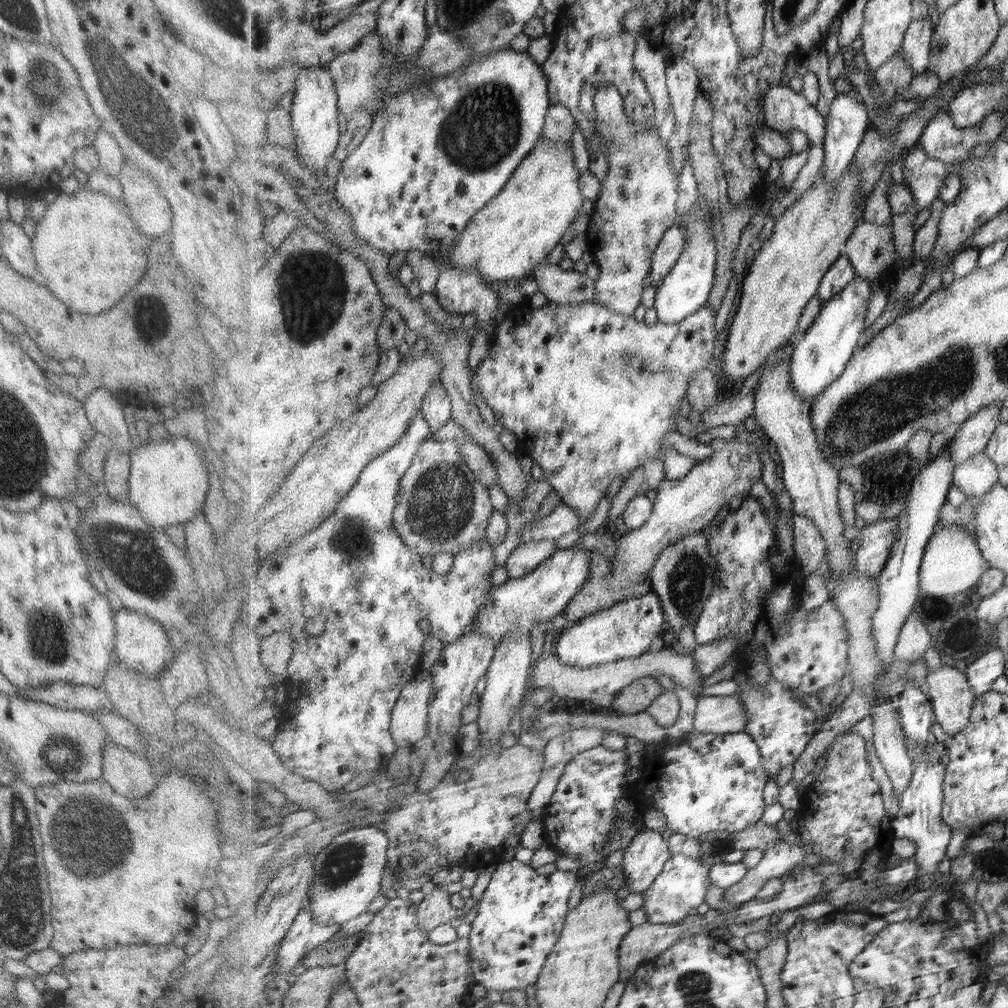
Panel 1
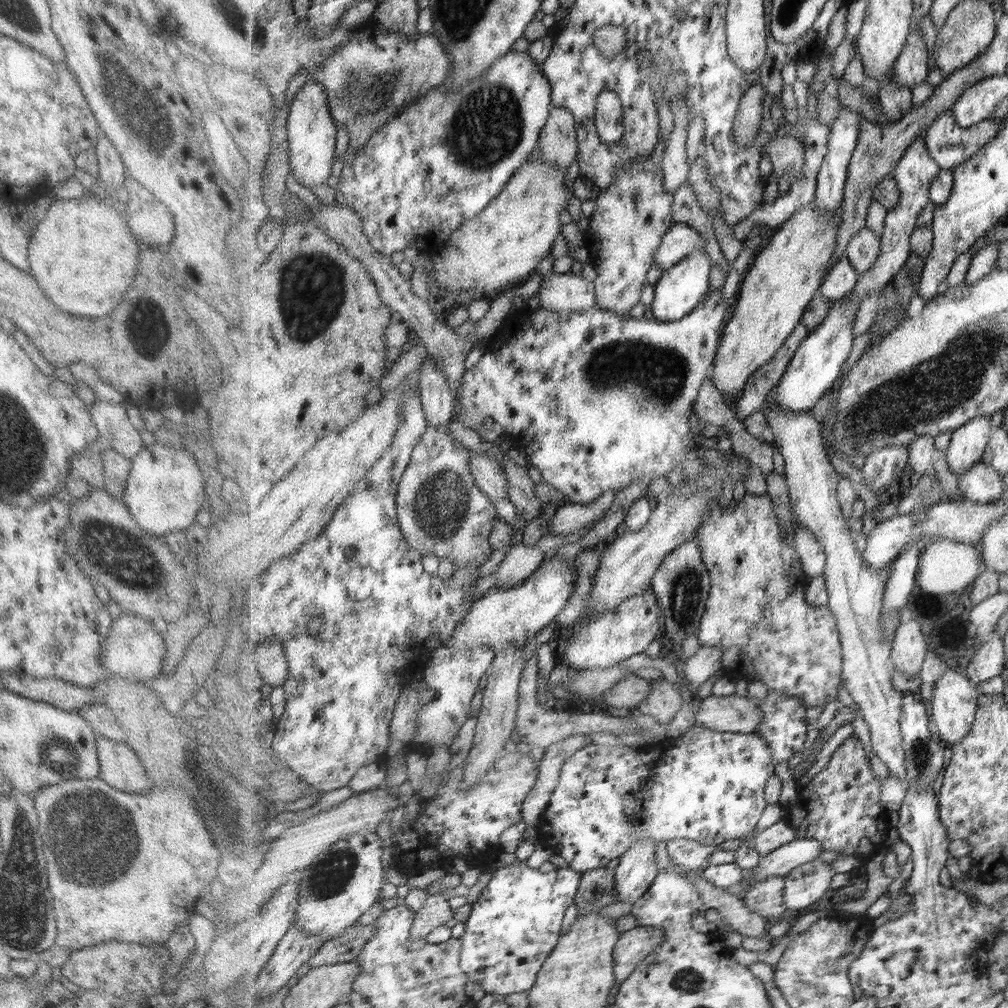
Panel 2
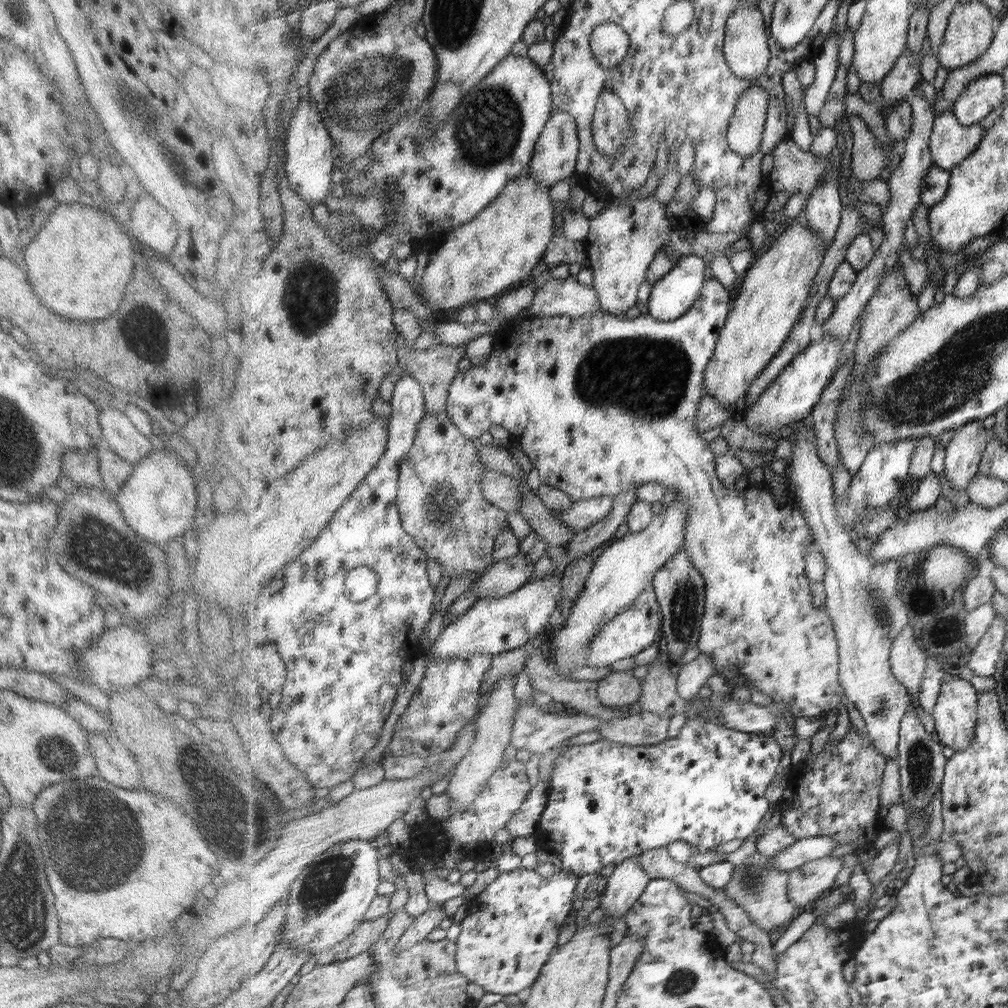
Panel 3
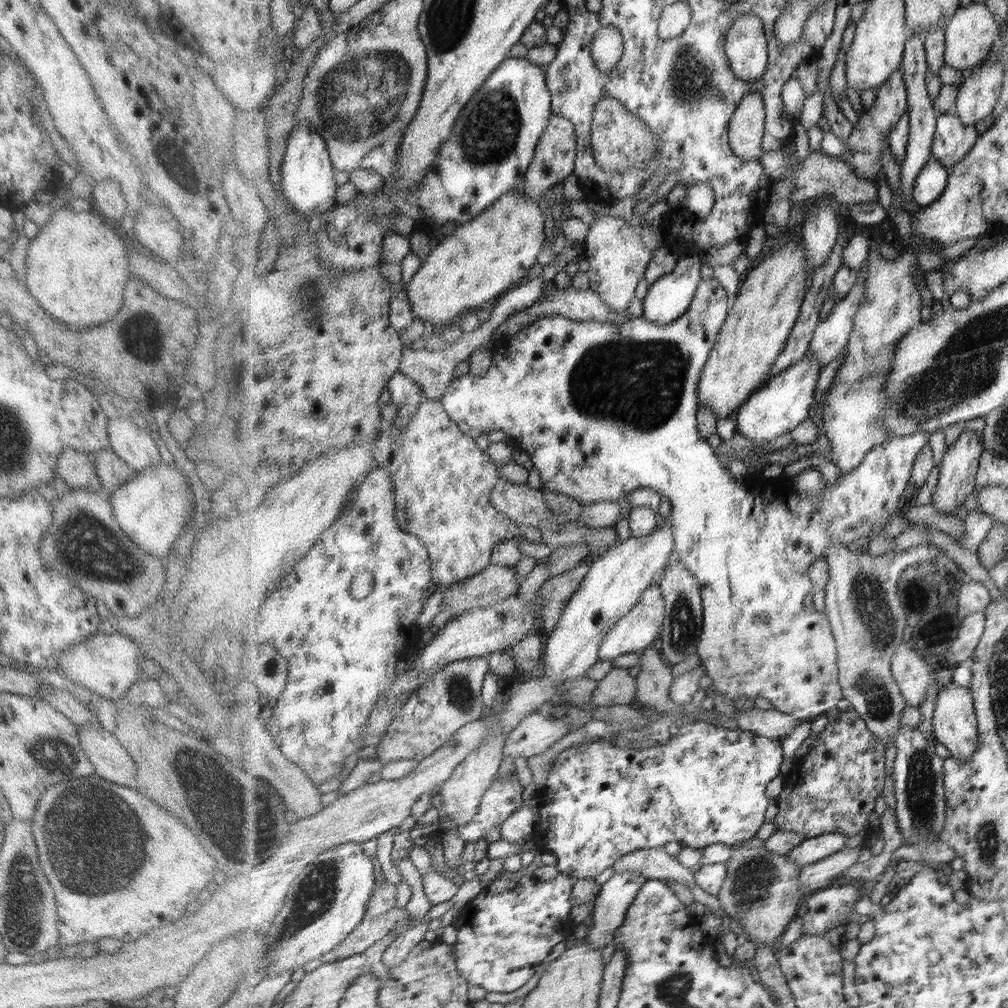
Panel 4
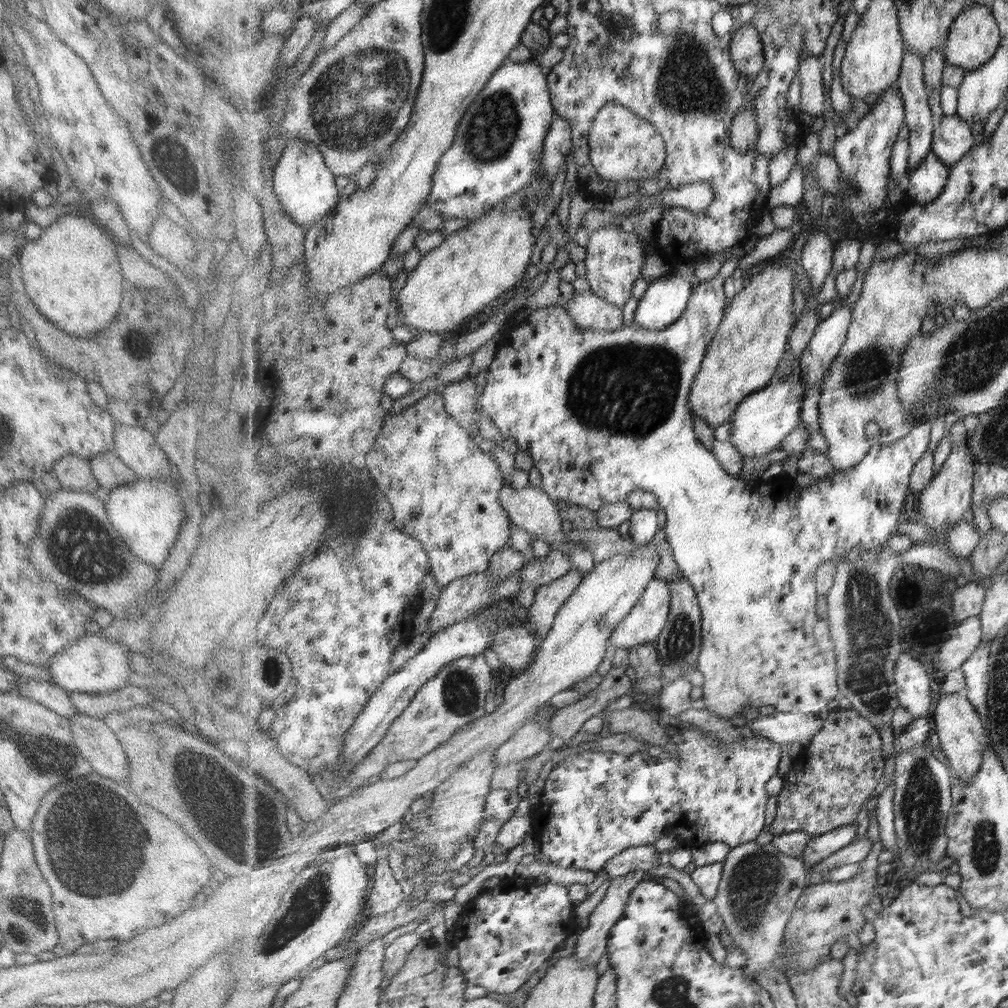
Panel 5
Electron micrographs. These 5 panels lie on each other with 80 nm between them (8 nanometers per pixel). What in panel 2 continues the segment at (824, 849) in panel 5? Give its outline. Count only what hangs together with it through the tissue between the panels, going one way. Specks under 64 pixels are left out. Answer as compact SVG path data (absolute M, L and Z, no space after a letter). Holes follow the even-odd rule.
M807 838L796 839L774 850L769 856L762 857L761 862L754 869L751 879L739 883L732 891L743 900L749 886L753 886L755 881L769 875L786 877L795 867L819 858L823 850L821 841L807 840Z

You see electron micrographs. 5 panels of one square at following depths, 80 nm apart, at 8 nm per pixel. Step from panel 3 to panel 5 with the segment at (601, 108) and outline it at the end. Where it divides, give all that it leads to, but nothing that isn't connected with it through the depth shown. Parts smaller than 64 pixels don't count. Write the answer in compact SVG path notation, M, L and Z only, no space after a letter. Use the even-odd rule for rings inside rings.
M609 102L597 115L590 132L590 159L599 176L631 184L637 179L655 176L663 168L666 158L664 136L630 108Z

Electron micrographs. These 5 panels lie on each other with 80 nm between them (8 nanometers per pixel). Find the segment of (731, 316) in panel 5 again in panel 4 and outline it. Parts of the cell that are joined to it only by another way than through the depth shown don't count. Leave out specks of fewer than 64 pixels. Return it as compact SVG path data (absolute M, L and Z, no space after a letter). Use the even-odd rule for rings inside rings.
M791 239L786 246L769 254L747 278L743 279L734 306L722 326L711 356L698 384L699 405L719 415L719 419L735 413L772 374L772 368L785 351L806 298L805 280L813 266L806 255L804 239Z

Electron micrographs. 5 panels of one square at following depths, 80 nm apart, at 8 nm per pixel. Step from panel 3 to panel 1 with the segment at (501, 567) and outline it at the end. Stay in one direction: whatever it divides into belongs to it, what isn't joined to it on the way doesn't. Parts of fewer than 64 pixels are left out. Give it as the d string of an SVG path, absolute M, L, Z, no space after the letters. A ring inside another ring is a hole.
M546 538L539 541L521 543L511 554L505 566L508 579L521 578L533 572L539 565L547 561L555 552L555 540Z

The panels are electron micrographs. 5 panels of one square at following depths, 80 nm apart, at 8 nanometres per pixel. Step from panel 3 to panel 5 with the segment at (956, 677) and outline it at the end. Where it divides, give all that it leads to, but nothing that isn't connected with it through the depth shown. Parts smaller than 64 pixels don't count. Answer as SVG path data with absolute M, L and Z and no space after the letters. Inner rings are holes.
M965 691L939 696L931 716L933 730L939 738L940 749L949 758L955 777L961 779L965 785L969 785L975 779L977 772L981 771L983 754L987 751L989 740L986 732L988 730L986 720L982 718L975 705L966 697Z

